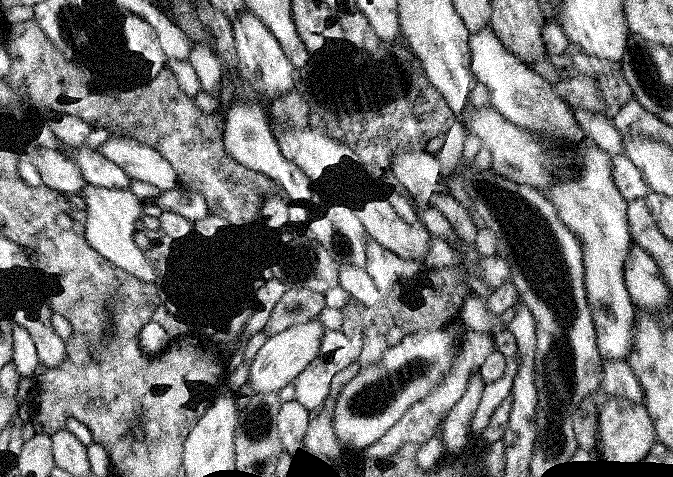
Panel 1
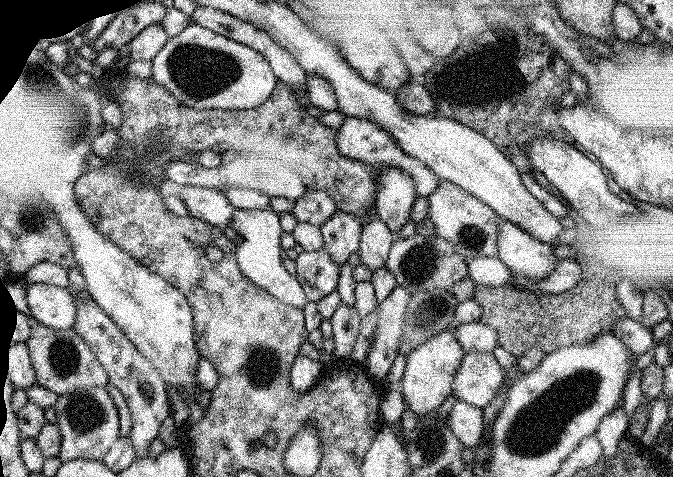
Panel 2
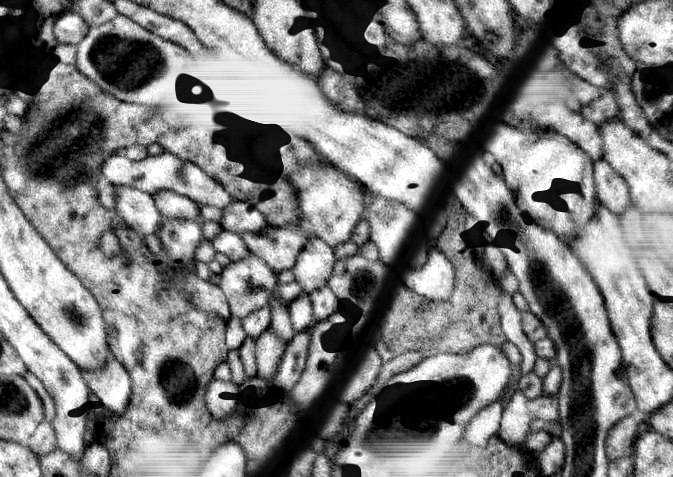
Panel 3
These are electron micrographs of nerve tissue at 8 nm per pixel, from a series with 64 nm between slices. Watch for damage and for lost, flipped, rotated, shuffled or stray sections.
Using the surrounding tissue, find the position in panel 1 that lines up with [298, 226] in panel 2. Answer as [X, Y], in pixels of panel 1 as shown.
[165, 213]

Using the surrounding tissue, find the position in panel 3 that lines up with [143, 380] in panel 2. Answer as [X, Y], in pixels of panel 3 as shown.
[64, 374]

